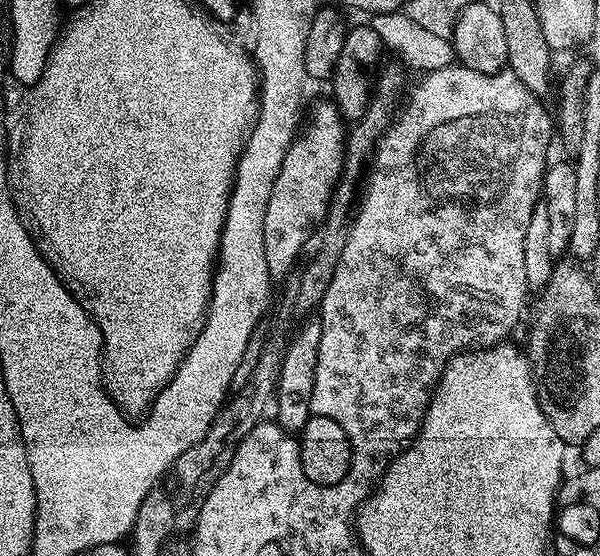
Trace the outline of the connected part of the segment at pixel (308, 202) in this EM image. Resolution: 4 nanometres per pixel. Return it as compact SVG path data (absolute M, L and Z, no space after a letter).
M334 101L317 103L311 110L311 123L307 127L305 126L302 127L301 133L285 152L281 172L277 172L277 181L273 183L273 193L269 195L269 205L265 207L265 225L263 227L265 260L268 261L270 276L275 282L286 278L310 236L312 239L314 230L327 215L327 205L330 204L335 186L339 182L343 171L343 157L347 152L349 126Z

